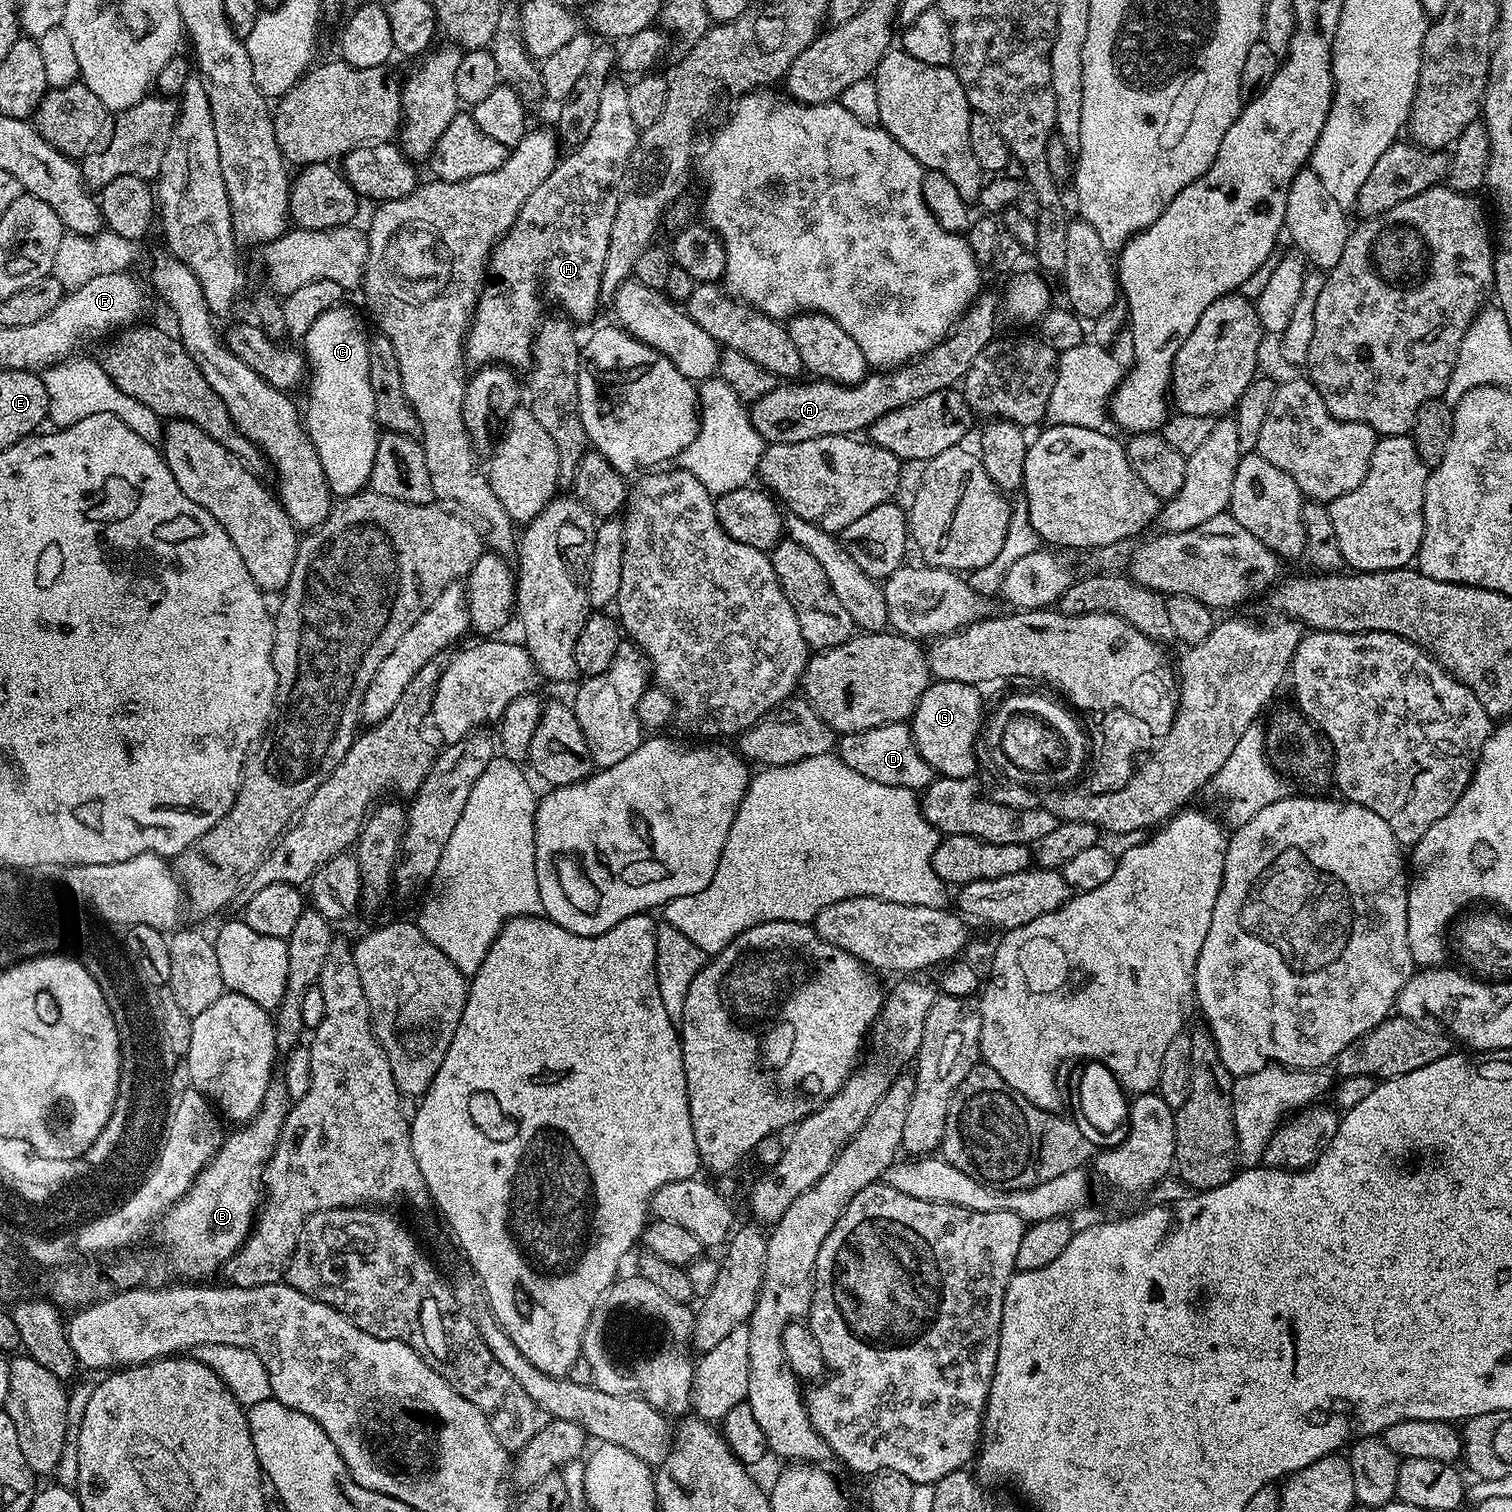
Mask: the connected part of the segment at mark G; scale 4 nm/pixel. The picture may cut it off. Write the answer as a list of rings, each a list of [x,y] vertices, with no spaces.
[[[936,680],[928,685],[910,717],[912,737],[926,762],[940,776],[972,778],[976,772],[976,735],[981,735],[984,700],[975,684]]]

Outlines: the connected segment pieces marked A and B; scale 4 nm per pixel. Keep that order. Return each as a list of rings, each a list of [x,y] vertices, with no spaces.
[[[987,292],[976,297],[972,307],[941,344],[899,368],[869,374],[860,384],[836,384],[819,378],[809,379],[809,384],[777,383],[770,394],[762,394],[762,398],[748,408],[754,430],[758,430],[765,445],[806,442],[819,436],[860,434],[871,428],[882,414],[893,412],[918,398],[926,398],[926,394],[959,385],[978,352],[997,335],[998,296]]]
[[[283,1083],[269,1084],[262,1106],[255,1116],[243,1126],[237,1127],[240,1128],[237,1132],[229,1131],[225,1135],[224,1143],[211,1162],[198,1174],[188,1193],[178,1202],[174,1202],[174,1206],[170,1206],[160,1217],[158,1224],[159,1227],[164,1227],[164,1240],[172,1244],[172,1268],[180,1275],[177,1277],[188,1282],[207,1281],[207,1276],[212,1276],[215,1272],[217,1275],[223,1269],[224,1263],[244,1244],[262,1204],[261,1180],[264,1166],[274,1154],[289,1107],[288,1091]]]

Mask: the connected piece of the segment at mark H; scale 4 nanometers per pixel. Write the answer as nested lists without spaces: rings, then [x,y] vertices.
[[[609,78],[606,86],[602,86],[602,98],[598,102],[598,122],[594,122],[594,130],[590,130],[590,134],[584,140],[579,141],[575,145],[576,148],[568,157],[566,155],[559,161],[554,171],[536,190],[530,198],[526,198],[525,204],[518,211],[518,216],[510,226],[509,232],[501,238],[501,240],[493,246],[492,254],[488,259],[487,271],[490,275],[487,277],[486,283],[480,289],[480,298],[476,301],[476,310],[472,317],[472,322],[468,330],[467,337],[464,341],[464,354],[469,365],[485,366],[485,365],[505,365],[511,366],[513,369],[527,369],[532,362],[532,342],[536,338],[536,333],[540,327],[542,313],[540,313],[540,295],[543,294],[544,288],[548,291],[548,296],[552,300],[560,303],[559,311],[565,317],[571,318],[573,321],[588,320],[596,312],[596,307],[602,303],[600,287],[602,286],[602,268],[606,266],[606,250],[610,250],[610,226],[614,226],[614,210],[618,210],[618,190],[620,189],[620,179],[622,174],[628,168],[630,158],[636,149],[638,139],[638,129],[634,126],[634,118],[630,118],[630,105],[628,99],[628,84],[625,81],[616,80],[617,78]]]

